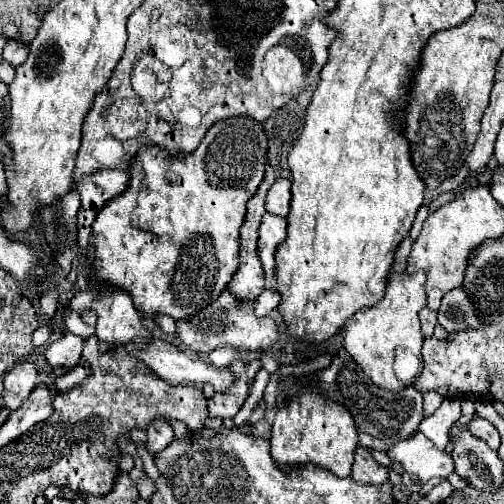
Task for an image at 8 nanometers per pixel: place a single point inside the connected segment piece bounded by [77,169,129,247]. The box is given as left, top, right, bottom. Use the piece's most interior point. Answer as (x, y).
(96, 189)

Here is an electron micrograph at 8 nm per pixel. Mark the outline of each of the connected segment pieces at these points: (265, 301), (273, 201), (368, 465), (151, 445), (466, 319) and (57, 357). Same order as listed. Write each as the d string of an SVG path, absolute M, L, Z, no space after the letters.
M263 291L257 301L255 301L255 315L265 317L267 313L271 313L275 307L279 305L279 295L277 291Z
M277 179L267 193L265 209L273 215L287 217L289 203L291 203L291 181L289 179Z
M359 447L357 453L355 453L355 463L353 463L353 473L351 477L359 483L365 483L365 485L383 485L389 477L389 469L387 467L381 467L371 455L367 449Z
M157 419L147 427L147 451L149 453L159 453L163 451L171 441L173 441L173 429L169 421Z
M461 287L449 291L439 307L439 325L445 331L463 331L469 327L475 327L479 321L475 317L475 311L471 307L471 301L467 299L465 291Z
M67 333L61 339L47 345L45 359L51 367L63 367L63 369L71 371L81 359L81 349L83 349L81 337Z

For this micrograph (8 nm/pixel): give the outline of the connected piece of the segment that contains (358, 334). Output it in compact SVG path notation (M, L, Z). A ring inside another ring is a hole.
M389 273L385 297L367 309L361 309L345 323L345 349L359 363L363 373L381 389L403 391L417 381L421 373L423 335L419 311L425 307L425 275Z

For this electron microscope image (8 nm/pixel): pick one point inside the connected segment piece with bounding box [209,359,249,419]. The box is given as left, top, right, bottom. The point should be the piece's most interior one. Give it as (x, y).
(227, 405)

